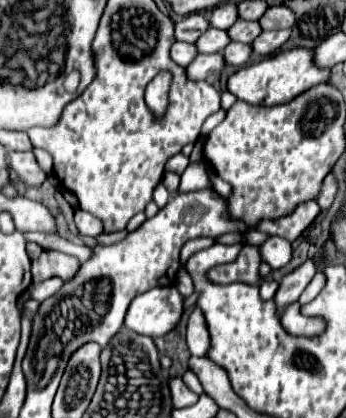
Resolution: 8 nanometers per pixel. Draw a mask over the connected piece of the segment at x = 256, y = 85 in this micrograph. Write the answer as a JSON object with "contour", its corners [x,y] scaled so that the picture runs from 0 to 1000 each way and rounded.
{"contour":[[[864,112],[864,117],[801,127],[789,136],[772,136],[749,151],[731,151],[679,170],[656,194],[656,213],[685,237],[720,251],[818,251],[847,232],[870,227],[876,218],[887,218],[893,208],[939,194],[951,194],[951,165],[922,165],[905,151],[905,127]]]}

